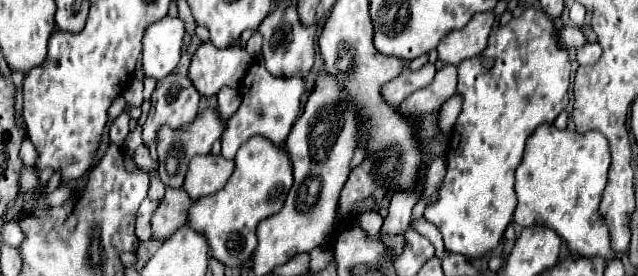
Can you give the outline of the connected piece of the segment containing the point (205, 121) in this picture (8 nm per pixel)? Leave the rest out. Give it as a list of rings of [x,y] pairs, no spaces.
[[[215,108],[203,110],[193,120],[193,126],[179,128],[179,130],[171,130],[167,126],[161,126],[157,132],[157,154],[159,154],[159,178],[161,178],[161,182],[167,188],[181,188],[185,174],[187,174],[187,168],[189,168],[189,160],[197,154],[209,154],[213,142],[221,138],[223,128],[225,128],[225,120],[219,116],[219,112]]]

